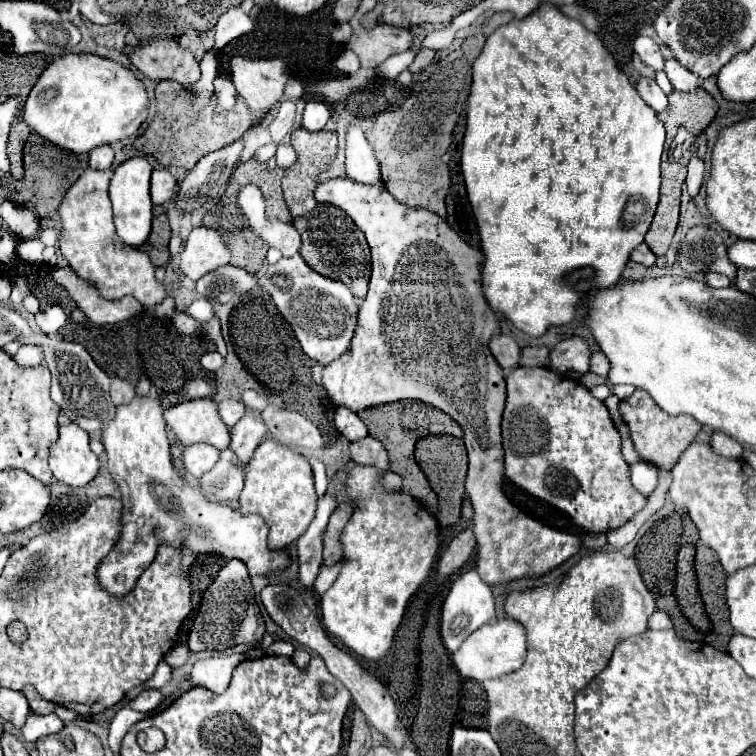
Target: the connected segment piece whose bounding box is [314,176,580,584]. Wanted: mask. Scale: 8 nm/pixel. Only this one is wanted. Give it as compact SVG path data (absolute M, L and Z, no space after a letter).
M348 176L320 182L314 190L318 202L334 204L344 210L356 226L364 232L372 252L372 280L368 294L358 312L356 336L350 350L324 366L322 384L334 404L346 406L352 412L388 404L396 400L422 400L452 416L464 430L464 444L468 450L468 478L466 492L474 508L474 534L478 540L478 574L488 584L508 582L524 576L540 576L580 550L580 538L556 528L550 528L518 506L514 506L502 490L504 480L504 448L502 448L502 412L506 404L506 382L502 368L488 350L490 336L500 332L498 316L488 310L482 296L480 264L482 254L466 244L444 218L424 208L408 208L418 216L406 216L404 204L392 200L382 184L360 184Z

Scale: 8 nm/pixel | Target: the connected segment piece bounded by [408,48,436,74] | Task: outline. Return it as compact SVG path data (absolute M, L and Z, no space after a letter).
M422 48L420 52L418 52L418 56L414 58L414 62L412 62L412 66L408 68L412 74L416 74L416 72L420 72L422 68L426 68L432 60L434 60L434 56L436 56L436 50L430 50L430 48Z

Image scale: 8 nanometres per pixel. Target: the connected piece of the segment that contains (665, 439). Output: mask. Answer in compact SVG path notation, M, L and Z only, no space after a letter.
M636 390L630 398L622 400L620 412L622 412L624 422L630 428L630 436L632 436L632 442L634 442L638 454L644 460L648 460L648 462L652 462L664 470L670 470L676 464L680 454L692 444L694 436L700 432L700 424L696 424L696 420L692 420L692 416L684 416L684 414L670 416L670 414L666 414L652 400L652 396L648 396L648 392L644 392L644 390Z

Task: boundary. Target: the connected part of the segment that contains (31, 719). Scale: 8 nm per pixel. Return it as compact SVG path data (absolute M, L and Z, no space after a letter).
M30 712L24 728L26 728L26 742L34 742L40 736L58 732L62 728L62 720L56 714L48 714L48 716L38 716L34 712Z

